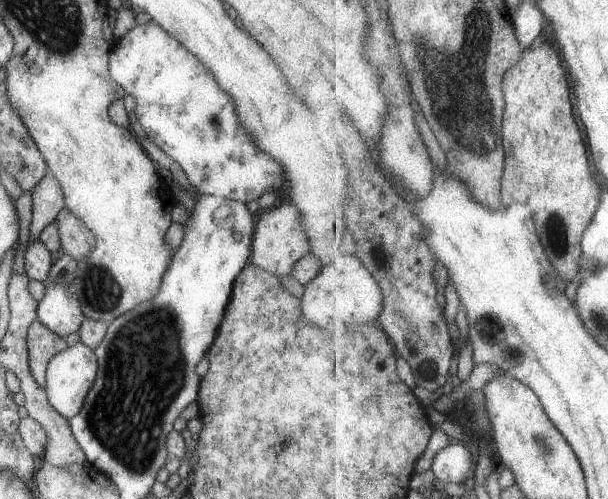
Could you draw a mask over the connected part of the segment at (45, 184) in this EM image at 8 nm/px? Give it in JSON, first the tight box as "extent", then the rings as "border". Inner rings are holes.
{"extent":[23,172,65,246],"border":[[[52,172],[36,184],[31,191],[33,197],[32,221],[28,242],[23,246],[30,245],[34,239],[39,239],[40,234],[50,223],[56,221],[58,214],[65,208],[64,194],[60,182]]]}

